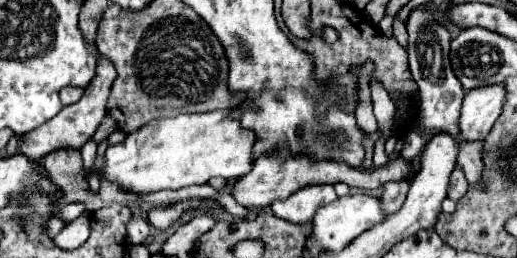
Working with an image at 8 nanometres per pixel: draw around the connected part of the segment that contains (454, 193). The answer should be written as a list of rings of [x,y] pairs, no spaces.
[[[455,167],[453,173],[451,173],[451,179],[449,179],[447,197],[457,203],[465,193],[467,193],[467,179],[465,179],[465,175],[463,175],[463,169],[461,169],[461,167]]]

